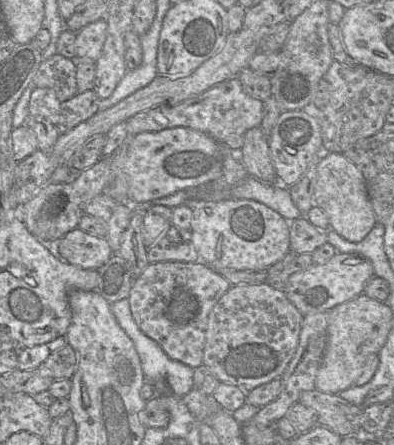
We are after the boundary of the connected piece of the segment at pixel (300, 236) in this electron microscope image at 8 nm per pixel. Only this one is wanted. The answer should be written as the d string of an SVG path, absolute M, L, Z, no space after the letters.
M306 217L290 221L290 252L312 254L326 242L327 231L318 229Z

